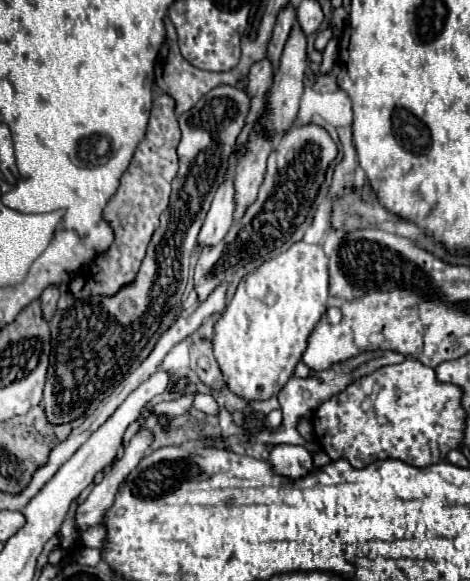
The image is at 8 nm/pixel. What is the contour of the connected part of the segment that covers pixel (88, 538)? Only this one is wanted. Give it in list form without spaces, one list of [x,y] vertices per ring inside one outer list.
[[[103,525],[91,527],[91,529],[87,529],[87,531],[81,533],[81,543],[83,543],[83,547],[95,547],[95,549],[101,549],[103,539],[105,539],[105,527],[103,527]]]

